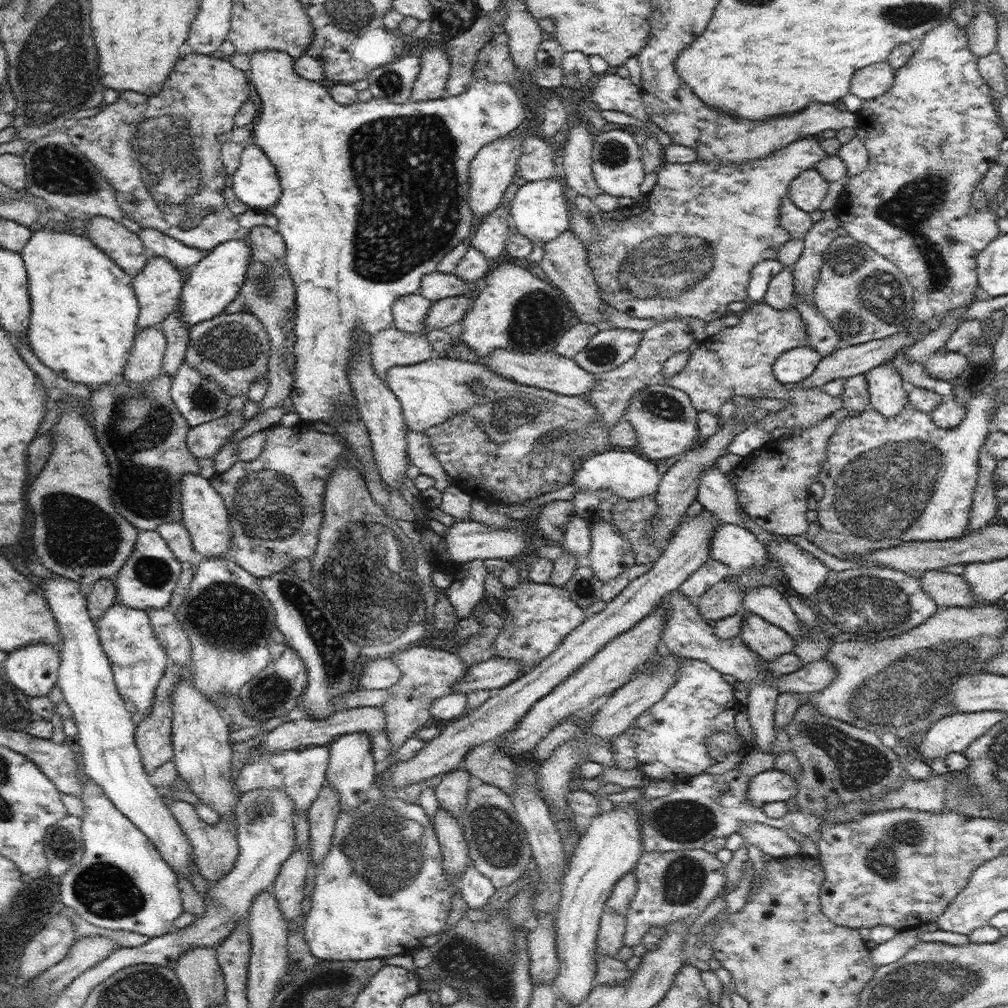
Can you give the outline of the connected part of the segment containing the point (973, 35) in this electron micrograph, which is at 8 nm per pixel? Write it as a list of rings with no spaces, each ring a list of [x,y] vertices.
[[[979,7],[973,21],[964,28],[969,49],[977,57],[992,55],[997,48],[997,18],[992,12]]]

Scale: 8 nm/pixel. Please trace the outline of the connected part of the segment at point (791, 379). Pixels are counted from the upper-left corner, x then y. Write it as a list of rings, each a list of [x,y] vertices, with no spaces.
[[[798,346],[782,352],[773,364],[773,371],[781,383],[791,386],[810,376],[821,359],[821,354],[814,347]]]

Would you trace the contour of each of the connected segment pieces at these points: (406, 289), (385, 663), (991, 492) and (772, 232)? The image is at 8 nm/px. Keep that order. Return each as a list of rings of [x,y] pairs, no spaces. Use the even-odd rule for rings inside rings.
[[[261,50],[253,52],[249,54],[250,57],[250,68],[248,70],[248,77],[251,83],[253,83],[256,87],[256,90],[260,96],[260,100],[262,102],[262,114],[258,118],[258,123],[254,126],[253,132],[253,142],[256,143],[260,148],[262,148],[263,152],[266,153],[266,156],[271,160],[271,163],[276,167],[278,173],[278,180],[280,180],[280,186],[282,190],[282,195],[280,199],[278,199],[278,203],[274,206],[273,214],[278,219],[278,224],[276,226],[276,230],[281,234],[284,244],[286,244],[286,256],[283,264],[288,269],[290,276],[293,280],[293,288],[294,288],[294,334],[296,335],[295,340],[295,372],[292,373],[294,384],[292,387],[292,391],[289,393],[289,397],[293,400],[293,406],[296,408],[297,413],[299,414],[299,418],[304,420],[305,422],[313,422],[313,421],[321,421],[326,424],[332,424],[334,415],[344,415],[346,411],[350,412],[352,407],[351,402],[354,400],[353,390],[351,384],[349,383],[348,369],[349,362],[351,361],[352,355],[357,351],[357,340],[355,340],[355,333],[358,327],[364,328],[369,336],[369,341],[372,335],[379,333],[384,330],[384,328],[388,328],[392,326],[393,323],[393,315],[392,315],[392,305],[393,302],[401,296],[412,294],[416,292],[418,288],[421,288],[421,278],[426,275],[434,272],[438,268],[438,263],[444,259],[444,256],[448,254],[448,252],[452,251],[454,247],[458,245],[458,243],[464,240],[470,240],[470,237],[473,235],[474,227],[472,226],[472,212],[470,212],[470,204],[468,204],[468,189],[470,189],[470,180],[468,180],[469,176],[469,166],[472,162],[472,159],[479,153],[479,150],[482,147],[485,147],[489,142],[494,142],[499,138],[505,137],[509,132],[512,132],[517,126],[521,124],[521,121],[527,115],[526,108],[523,106],[522,101],[520,100],[520,96],[516,93],[515,87],[508,84],[507,82],[490,82],[489,80],[483,78],[473,78],[469,87],[466,89],[466,92],[462,92],[462,94],[458,96],[444,96],[443,98],[436,100],[424,100],[422,102],[414,102],[412,100],[408,100],[406,103],[395,103],[385,98],[373,98],[370,101],[356,101],[349,105],[343,105],[339,102],[336,102],[330,94],[326,87],[324,87],[320,83],[316,83],[315,81],[311,81],[305,78],[302,78],[295,71],[295,59],[293,59],[287,52],[280,52],[277,50]]]
[[[380,658],[366,664],[364,673],[357,675],[359,688],[386,689],[394,687],[402,674],[392,659]]]
[[[985,446],[981,448],[978,466],[980,466],[980,470],[973,494],[968,532],[982,530],[988,526],[988,522],[997,514],[1000,505],[995,495],[996,459],[992,457]]]
[[[802,137],[796,139],[786,148],[771,152],[766,158],[758,160],[747,160],[744,164],[734,164],[718,160],[717,162],[698,162],[691,163],[668,163],[664,162],[657,171],[658,181],[653,190],[645,195],[643,201],[635,202],[631,206],[622,209],[620,206],[608,213],[601,211],[592,218],[592,223],[596,225],[597,234],[600,236],[598,242],[592,242],[587,248],[588,262],[592,269],[597,285],[601,290],[601,297],[606,305],[610,305],[618,311],[640,319],[654,319],[656,322],[662,320],[670,321],[674,317],[696,318],[703,320],[706,324],[715,319],[722,319],[728,309],[728,304],[734,301],[743,301],[748,298],[747,288],[751,279],[751,272],[754,266],[764,260],[776,260],[776,255],[781,246],[784,246],[791,239],[789,232],[780,225],[780,204],[782,199],[787,196],[787,190],[796,177],[801,172],[813,168],[821,160],[824,160],[828,153],[820,147],[820,138],[808,139]]]

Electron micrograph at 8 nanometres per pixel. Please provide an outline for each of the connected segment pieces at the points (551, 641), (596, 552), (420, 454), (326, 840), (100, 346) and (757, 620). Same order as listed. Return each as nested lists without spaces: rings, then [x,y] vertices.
[[[530,577],[519,579],[516,587],[505,592],[505,609],[509,619],[498,631],[493,651],[494,657],[522,662],[522,675],[533,670],[539,662],[560,646],[560,643],[588,616],[586,611],[572,600],[569,590],[548,583],[534,582]]]
[[[606,521],[591,524],[591,567],[603,583],[635,565],[633,546],[622,531]]]
[[[408,430],[405,436],[407,440],[407,456],[410,463],[420,468],[421,474],[426,474],[435,480],[435,488],[444,492],[453,484],[450,475],[436,459],[429,438],[423,432]]]
[[[325,784],[308,811],[312,868],[328,854],[340,812],[338,792],[334,792],[334,788]]]
[[[35,228],[21,251],[27,270],[31,304],[27,340],[35,355],[56,374],[82,384],[104,385],[123,380],[130,351],[137,334],[140,305],[133,289],[133,276],[123,271],[83,232],[71,228],[59,232],[52,228]]]
[[[752,612],[744,617],[740,635],[744,644],[764,661],[778,660],[795,648],[796,640],[785,630]]]

